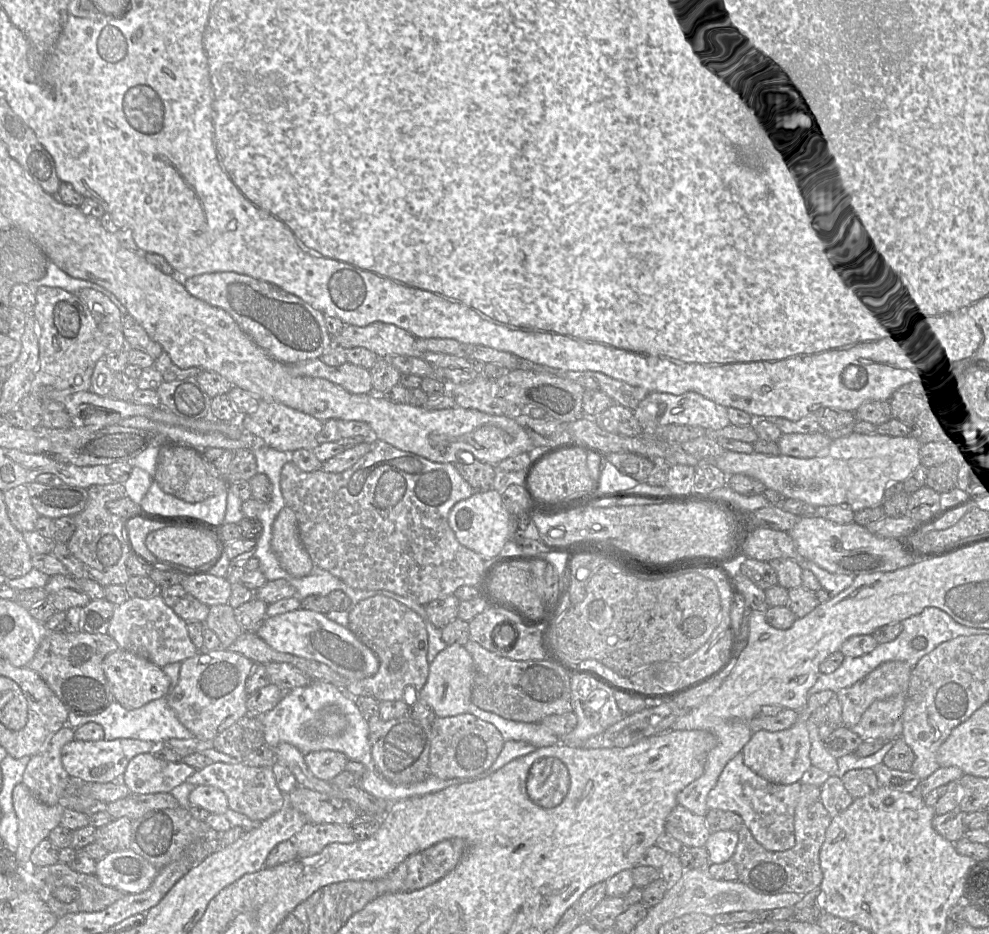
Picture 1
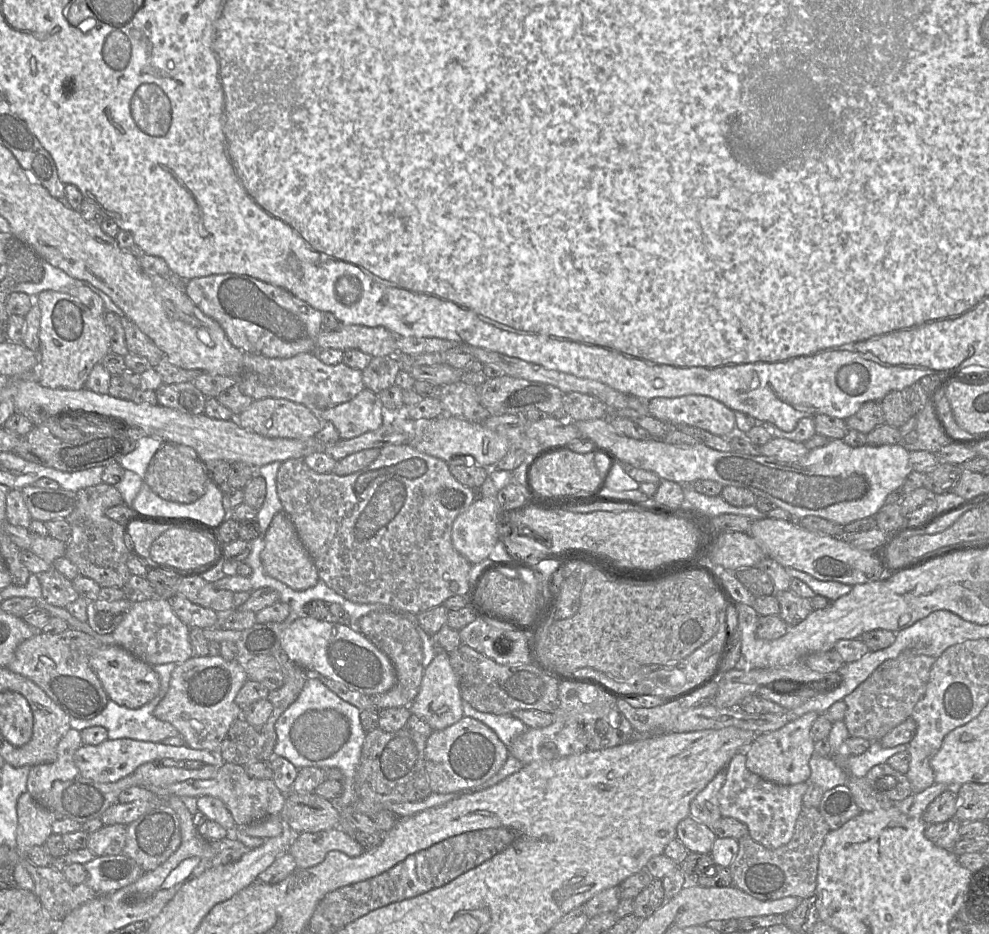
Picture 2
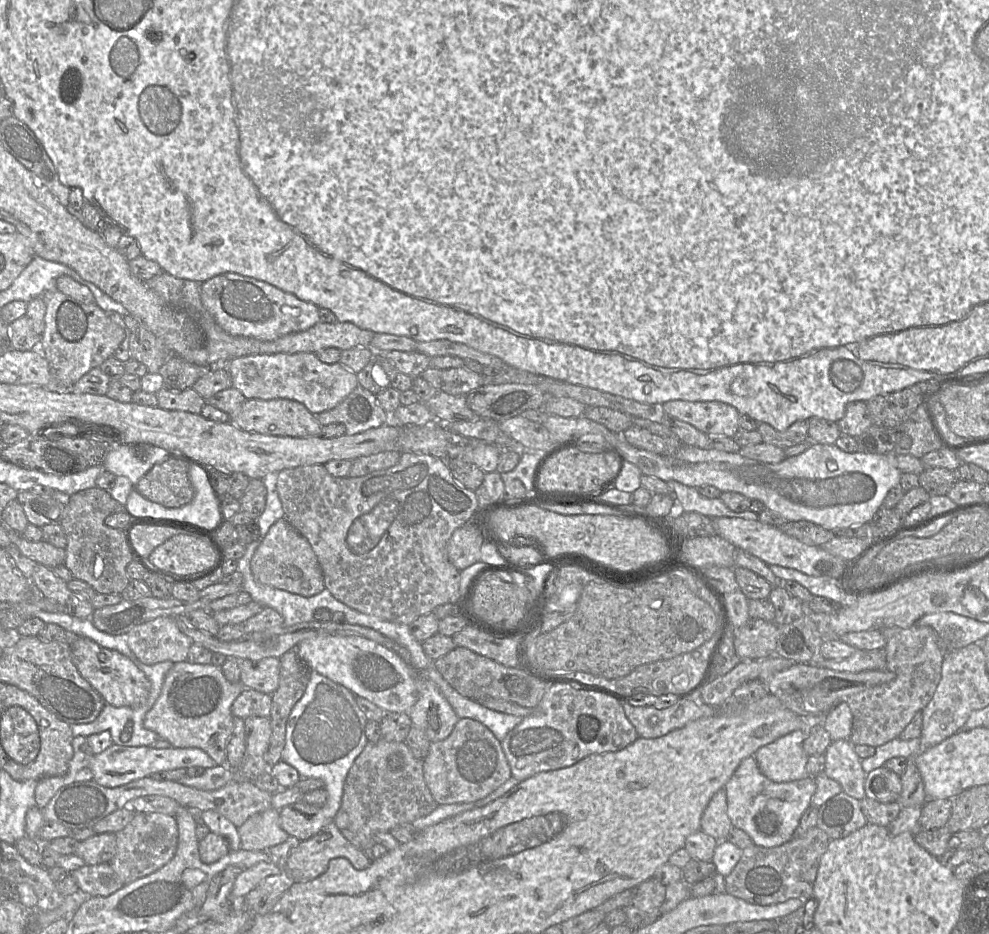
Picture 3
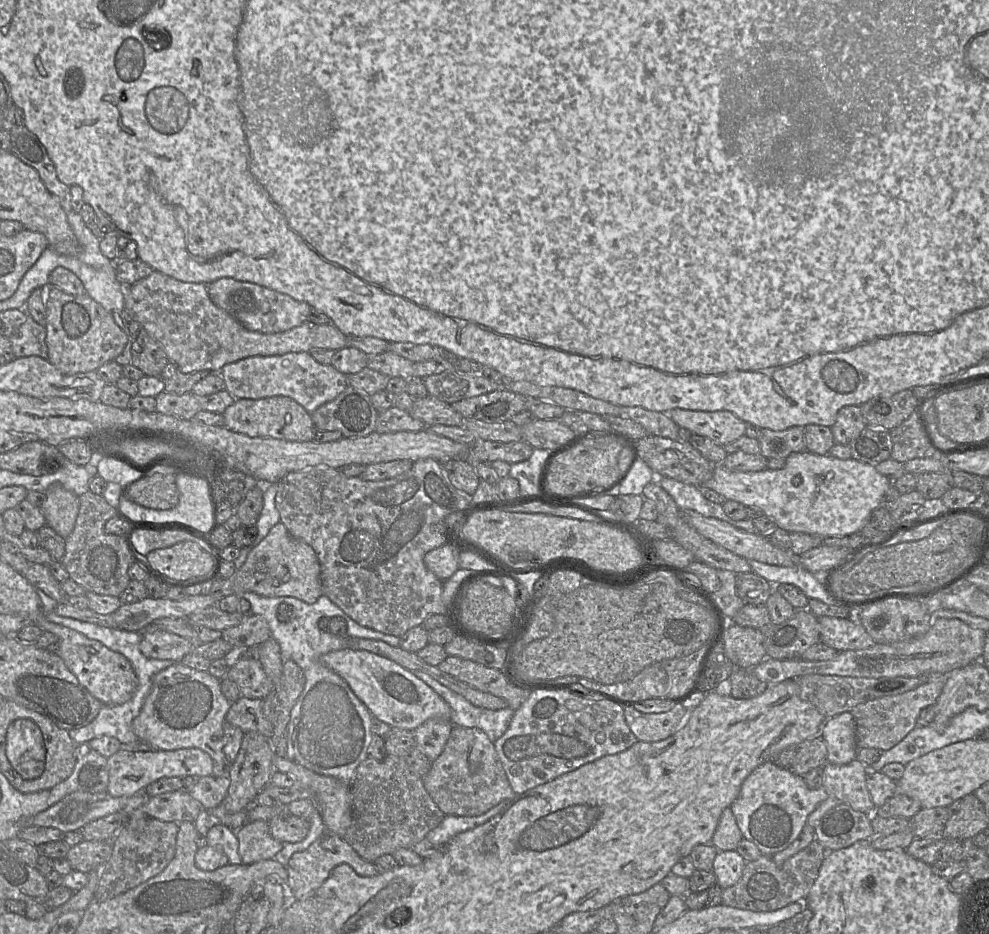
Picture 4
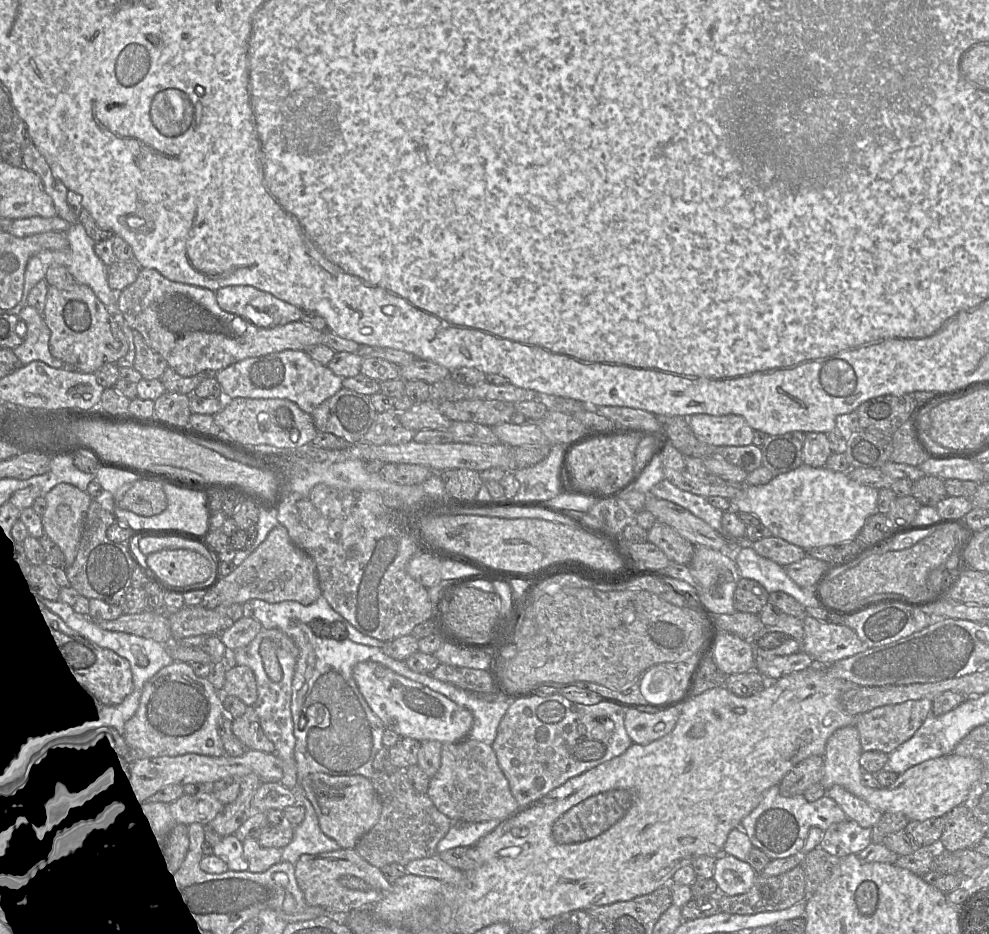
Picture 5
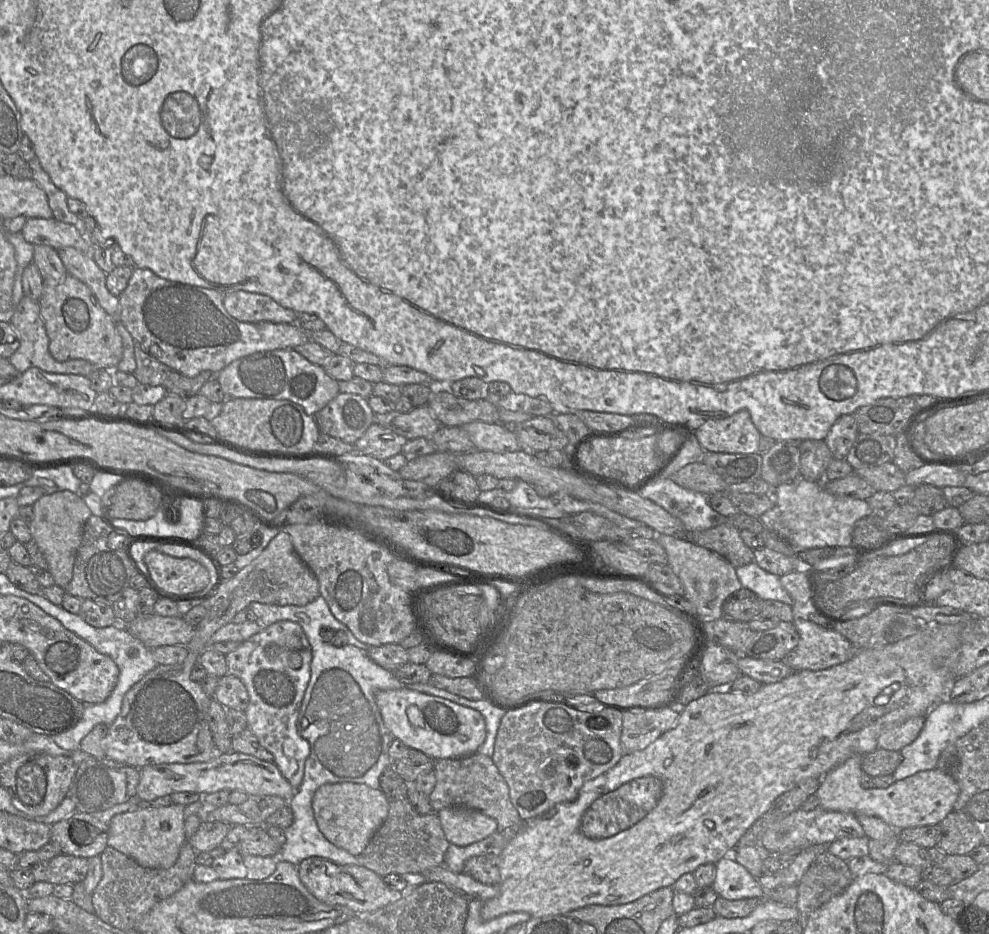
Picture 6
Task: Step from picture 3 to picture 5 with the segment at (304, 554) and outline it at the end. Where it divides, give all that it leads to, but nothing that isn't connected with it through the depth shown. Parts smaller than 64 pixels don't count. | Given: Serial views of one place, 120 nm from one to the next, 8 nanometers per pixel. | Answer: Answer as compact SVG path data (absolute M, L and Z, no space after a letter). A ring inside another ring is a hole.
M278 524L244 562L217 585L219 609L232 604L244 604L252 599L268 603L296 601L304 606L314 603L321 595L317 568L313 559L291 541L287 529Z

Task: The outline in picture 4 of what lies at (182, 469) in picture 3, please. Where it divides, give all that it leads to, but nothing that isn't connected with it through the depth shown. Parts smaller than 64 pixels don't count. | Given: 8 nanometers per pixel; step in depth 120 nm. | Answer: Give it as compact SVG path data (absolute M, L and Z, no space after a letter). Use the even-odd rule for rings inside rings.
M156 467L147 477L125 488L125 497L148 509L170 510L179 502L176 477L173 469Z

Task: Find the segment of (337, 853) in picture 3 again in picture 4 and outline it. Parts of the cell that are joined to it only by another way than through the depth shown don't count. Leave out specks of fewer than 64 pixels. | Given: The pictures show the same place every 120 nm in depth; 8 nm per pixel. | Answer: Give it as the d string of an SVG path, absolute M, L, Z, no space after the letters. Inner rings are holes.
M325 830L307 849L294 853L286 865L288 878L287 893L290 900L306 900L313 897L324 881L329 877L334 867L348 864L360 876L370 877L378 874L374 863L364 860L359 854L337 834Z

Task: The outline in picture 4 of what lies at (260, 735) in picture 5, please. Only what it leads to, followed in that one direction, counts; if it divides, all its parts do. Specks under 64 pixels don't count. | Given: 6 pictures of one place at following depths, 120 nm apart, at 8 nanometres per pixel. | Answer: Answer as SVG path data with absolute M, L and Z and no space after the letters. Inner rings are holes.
M240 697L232 703L226 722L240 728L243 733L257 732L271 738L273 726L263 713L263 699Z

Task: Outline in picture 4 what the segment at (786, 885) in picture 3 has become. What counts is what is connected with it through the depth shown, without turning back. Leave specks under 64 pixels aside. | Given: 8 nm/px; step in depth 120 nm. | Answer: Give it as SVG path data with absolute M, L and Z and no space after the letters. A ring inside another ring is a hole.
M816 839L806 848L788 858L783 864L777 865L771 856L761 855L757 860L746 863L739 881L723 890L722 904L738 909L750 910L754 912L770 912L781 909L795 902L804 902L813 887L826 857L828 850Z

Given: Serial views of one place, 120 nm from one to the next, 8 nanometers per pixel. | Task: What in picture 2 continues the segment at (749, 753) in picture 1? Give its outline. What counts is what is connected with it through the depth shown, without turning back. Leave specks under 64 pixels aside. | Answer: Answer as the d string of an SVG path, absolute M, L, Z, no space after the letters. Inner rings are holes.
M807 712L792 719L783 727L766 733L756 734L750 745L743 751L746 767L761 778L779 785L794 785L809 782L811 770L809 760L814 752L814 741L810 730L818 713Z

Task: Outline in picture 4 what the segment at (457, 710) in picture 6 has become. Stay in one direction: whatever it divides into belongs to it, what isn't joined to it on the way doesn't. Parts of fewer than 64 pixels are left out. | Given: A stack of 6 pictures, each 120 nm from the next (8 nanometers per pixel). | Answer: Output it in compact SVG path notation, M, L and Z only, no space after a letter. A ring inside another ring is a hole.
M345 648L331 651L321 662L340 675L370 713L391 727L414 731L431 718L451 719L451 707L414 673L381 655Z

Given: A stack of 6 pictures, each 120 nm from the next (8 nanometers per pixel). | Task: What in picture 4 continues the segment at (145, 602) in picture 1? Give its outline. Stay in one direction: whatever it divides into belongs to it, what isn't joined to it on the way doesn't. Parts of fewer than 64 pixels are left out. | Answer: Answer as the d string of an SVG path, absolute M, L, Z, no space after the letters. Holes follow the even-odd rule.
M166 631L138 632L142 634L141 653L150 659L180 662L194 648L190 640Z

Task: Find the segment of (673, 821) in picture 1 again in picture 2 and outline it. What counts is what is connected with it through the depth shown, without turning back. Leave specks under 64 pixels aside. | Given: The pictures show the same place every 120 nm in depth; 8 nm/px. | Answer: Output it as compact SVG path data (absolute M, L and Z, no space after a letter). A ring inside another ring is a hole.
M691 816L681 820L676 827L676 837L688 851L710 854L717 836L712 829Z

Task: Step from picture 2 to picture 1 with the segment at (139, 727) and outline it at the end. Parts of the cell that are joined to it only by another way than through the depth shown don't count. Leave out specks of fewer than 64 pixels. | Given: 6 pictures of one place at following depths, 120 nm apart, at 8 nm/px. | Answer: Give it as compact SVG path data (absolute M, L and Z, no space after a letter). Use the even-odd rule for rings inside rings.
M182 662L168 664L162 668L162 670L170 678L170 686L167 695L133 710L125 709L120 705L120 703L113 699L110 705L98 715L78 716L73 712L68 712L66 726L75 729L89 722L100 724L104 730L104 740L133 738L143 741L152 741L155 744L164 744L170 739L193 738L193 734L180 723L175 713L168 705L168 696L178 684L181 663Z

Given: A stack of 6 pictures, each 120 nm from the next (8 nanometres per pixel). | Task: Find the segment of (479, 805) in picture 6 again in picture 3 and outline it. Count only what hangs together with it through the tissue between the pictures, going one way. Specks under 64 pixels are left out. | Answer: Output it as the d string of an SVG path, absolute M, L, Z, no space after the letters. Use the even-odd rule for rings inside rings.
M459 719L444 740L431 743L423 764L425 782L439 805L475 802L483 799L511 777L501 742L480 722Z

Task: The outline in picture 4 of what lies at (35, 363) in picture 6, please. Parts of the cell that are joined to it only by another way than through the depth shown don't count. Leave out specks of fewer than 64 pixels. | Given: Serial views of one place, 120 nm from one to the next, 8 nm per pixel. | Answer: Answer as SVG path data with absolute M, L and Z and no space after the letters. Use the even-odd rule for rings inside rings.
M27 314L26 321L10 337L15 357L39 356L48 359L46 335L45 326L38 324Z

